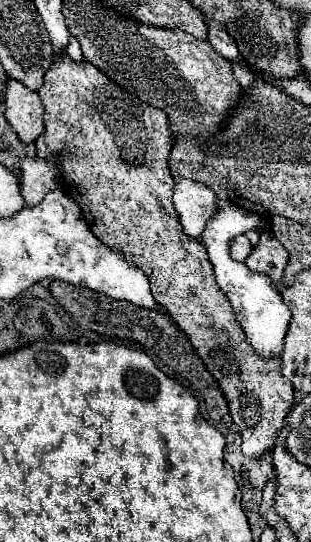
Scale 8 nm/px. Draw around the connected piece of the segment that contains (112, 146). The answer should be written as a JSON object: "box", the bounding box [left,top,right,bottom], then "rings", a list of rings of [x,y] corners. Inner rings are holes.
{"box":[35,55,295,459],"rings":[[[53,55],[53,65],[51,65],[49,71],[45,73],[45,83],[43,83],[43,87],[41,87],[37,93],[39,93],[41,103],[43,103],[43,107],[45,107],[45,115],[43,115],[45,131],[43,131],[43,137],[39,137],[39,139],[35,141],[39,157],[47,157],[49,153],[59,153],[59,157],[61,157],[59,169],[61,169],[63,175],[65,175],[65,177],[63,177],[63,179],[65,179],[65,193],[69,193],[69,195],[79,203],[81,213],[83,213],[87,225],[91,227],[91,231],[93,231],[105,245],[109,245],[113,251],[119,251],[119,253],[125,257],[125,261],[129,261],[129,263],[133,263],[133,265],[139,265],[139,269],[143,269],[143,273],[149,277],[151,293],[153,293],[155,301],[157,301],[159,305],[163,305],[163,307],[169,311],[169,315],[175,319],[175,323],[187,333],[189,341],[193,343],[193,347],[195,347],[197,355],[201,357],[201,361],[205,363],[207,371],[217,379],[217,383],[219,383],[219,387],[221,387],[221,391],[223,391],[223,395],[225,395],[225,399],[227,399],[229,413],[231,413],[233,421],[245,421],[243,427],[239,429],[243,455],[247,455],[247,457],[251,457],[251,459],[261,459],[265,453],[269,453],[269,451],[273,449],[273,445],[275,445],[281,429],[285,427],[285,419],[287,419],[289,411],[291,411],[293,405],[295,405],[293,385],[291,385],[289,379],[283,377],[283,373],[281,373],[281,361],[279,361],[279,359],[269,359],[269,361],[267,361],[267,359],[257,357],[257,353],[255,353],[255,351],[251,349],[251,345],[245,341],[245,333],[241,331],[241,327],[239,327],[239,323],[237,323],[237,319],[235,319],[235,313],[233,313],[227,297],[219,291],[219,287],[217,287],[217,283],[215,283],[215,279],[213,279],[213,267],[211,267],[211,261],[209,261],[209,257],[207,257],[207,251],[205,251],[203,243],[201,243],[201,241],[193,241],[191,237],[185,237],[185,233],[181,233],[181,223],[177,221],[177,211],[173,209],[173,199],[171,199],[171,197],[173,197],[175,179],[173,179],[173,175],[171,175],[171,171],[169,171],[171,131],[167,129],[167,117],[165,117],[165,113],[161,113],[161,109],[155,109],[155,107],[143,103],[139,97],[135,97],[133,93],[129,93],[129,91],[125,91],[123,87],[119,87],[117,83],[113,83],[105,73],[101,73],[101,71],[95,69],[93,65],[89,65],[87,61],[83,61],[81,65],[73,63],[69,55],[65,55],[65,57]]]}

